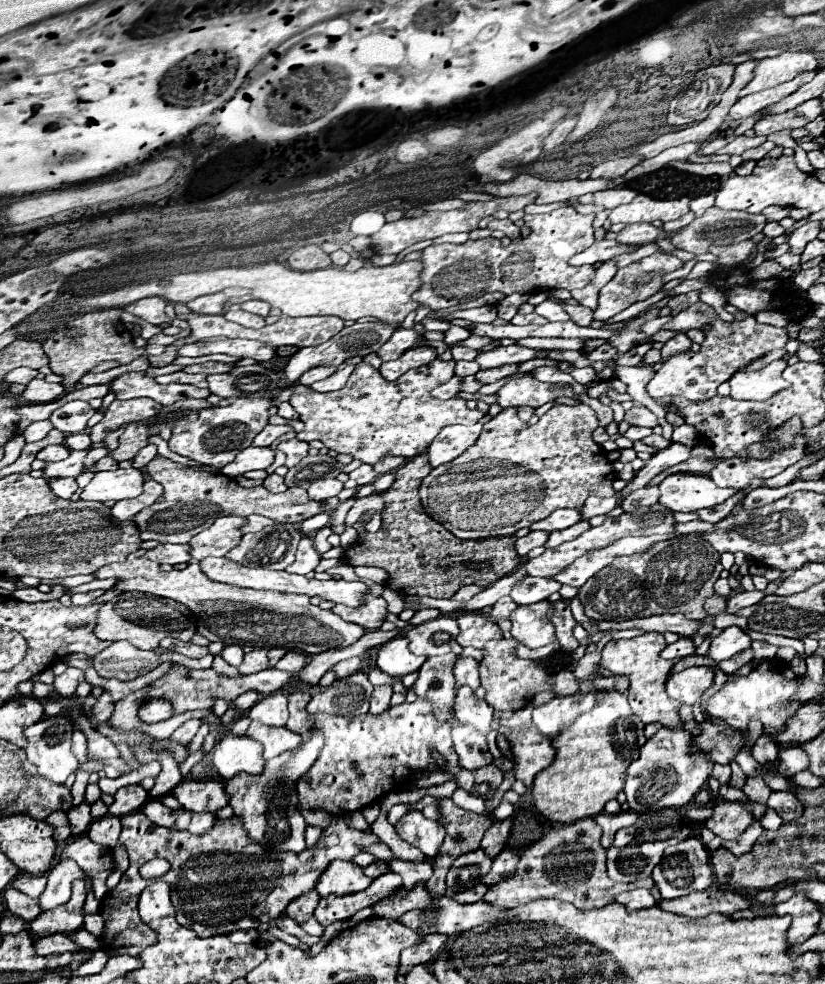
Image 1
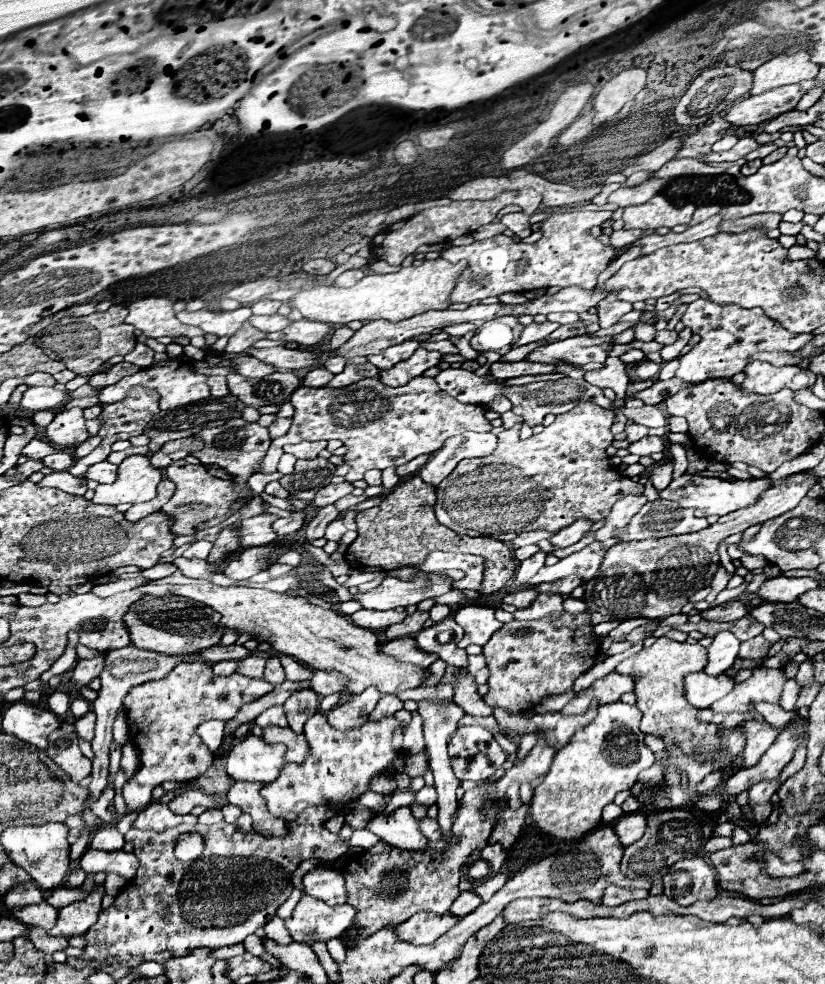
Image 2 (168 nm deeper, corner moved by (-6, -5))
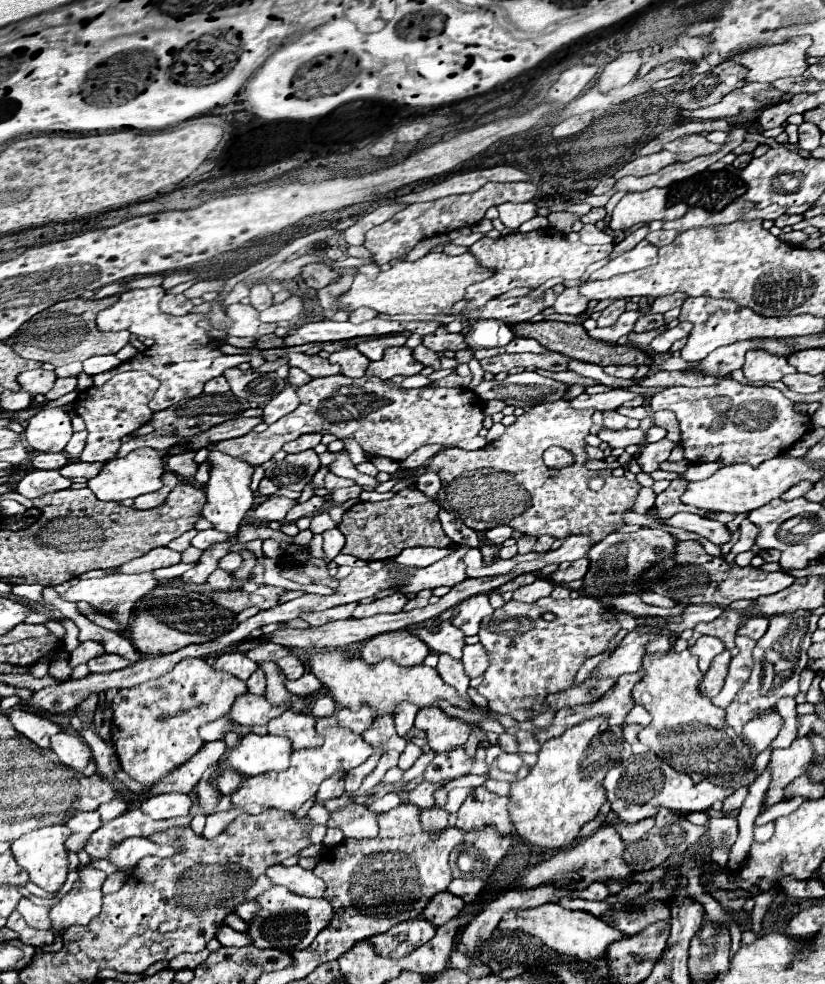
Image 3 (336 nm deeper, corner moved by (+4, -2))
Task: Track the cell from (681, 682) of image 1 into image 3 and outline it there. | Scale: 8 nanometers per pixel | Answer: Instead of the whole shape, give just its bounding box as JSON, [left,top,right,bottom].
[701,651,731,697]

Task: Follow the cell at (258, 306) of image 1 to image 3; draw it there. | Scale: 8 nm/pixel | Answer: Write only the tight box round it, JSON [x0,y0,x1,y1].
[249,283,273,311]

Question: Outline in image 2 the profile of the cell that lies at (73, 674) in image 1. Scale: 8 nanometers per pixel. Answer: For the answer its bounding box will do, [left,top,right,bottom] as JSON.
[73,654,105,686]

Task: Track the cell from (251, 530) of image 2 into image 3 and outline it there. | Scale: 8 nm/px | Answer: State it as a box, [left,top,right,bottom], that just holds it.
[253,497,295,525]

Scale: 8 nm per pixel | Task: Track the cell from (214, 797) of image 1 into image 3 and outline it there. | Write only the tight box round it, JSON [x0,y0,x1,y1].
[141,793,191,819]

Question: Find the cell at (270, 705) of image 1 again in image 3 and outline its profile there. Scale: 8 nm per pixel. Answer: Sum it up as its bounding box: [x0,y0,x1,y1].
[231,695,283,727]

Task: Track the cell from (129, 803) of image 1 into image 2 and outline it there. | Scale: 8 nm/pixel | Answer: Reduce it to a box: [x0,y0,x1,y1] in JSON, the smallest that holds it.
[123,660,273,810]

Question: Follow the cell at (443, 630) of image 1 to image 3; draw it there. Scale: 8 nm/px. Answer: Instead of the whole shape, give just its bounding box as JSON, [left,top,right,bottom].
[417,619,465,659]

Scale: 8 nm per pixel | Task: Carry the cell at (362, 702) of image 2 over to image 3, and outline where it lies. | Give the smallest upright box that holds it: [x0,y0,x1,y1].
[335,705,375,735]

